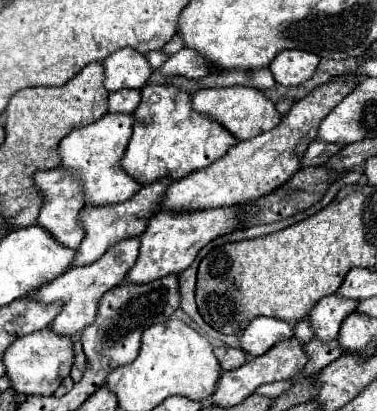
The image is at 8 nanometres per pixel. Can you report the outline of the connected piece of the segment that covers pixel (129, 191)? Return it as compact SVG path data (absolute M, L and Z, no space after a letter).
M104 114L98 122L70 132L58 146L60 170L80 182L86 206L112 206L138 192L138 184L118 168L132 132L132 114Z

